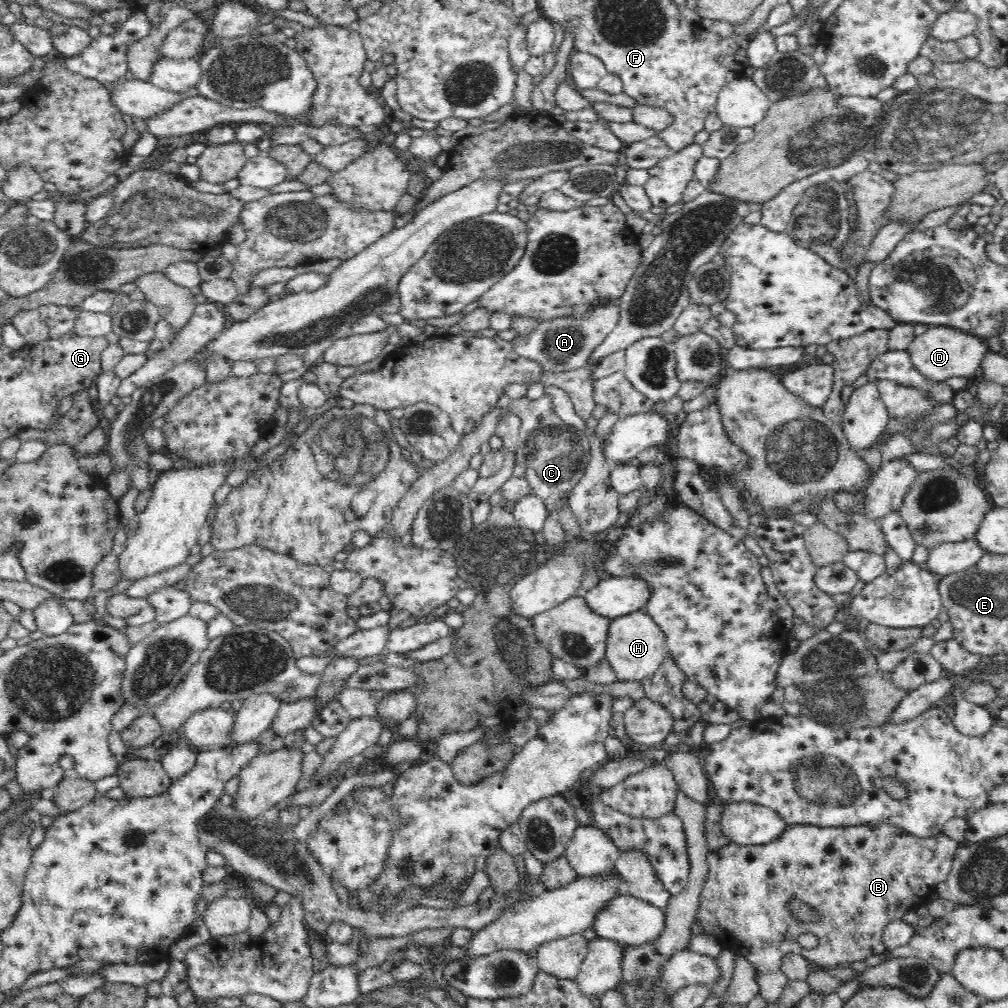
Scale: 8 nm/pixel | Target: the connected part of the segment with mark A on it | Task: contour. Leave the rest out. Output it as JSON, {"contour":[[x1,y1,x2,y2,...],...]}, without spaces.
{"contour":[[622,297,609,301,606,305,596,306,582,317,558,317,552,320,538,321,536,328,522,336,517,334,512,345,519,356,534,359,548,372,570,372,587,366,593,352,604,343,604,339,616,328,620,316]]}

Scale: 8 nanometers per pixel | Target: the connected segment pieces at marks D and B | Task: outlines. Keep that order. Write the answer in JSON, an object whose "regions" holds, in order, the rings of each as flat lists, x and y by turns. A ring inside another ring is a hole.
{"regions":[[[929,326,925,333,914,337,907,352,916,370,930,381,936,382,945,381,952,376,974,376,985,356,991,353,984,338,948,326]],[[872,823,870,825,842,827,790,825,779,838,776,838,775,841,771,841,768,844,742,846,736,843,730,843,720,847,717,851,710,851,708,853,708,874,700,894,698,910,696,910,696,923,702,926,704,934,715,938,722,949,731,950,735,954,742,954,751,962,758,976,759,994,761,994,767,1004,776,1004,786,986,786,982,782,980,780,973,781,960,785,954,801,954,804,958,811,962,816,962,816,964,820,964,820,966,836,968,838,964,842,964,843,962,863,961,867,956,876,956,876,954,879,955,887,952,888,950,882,938,885,926,888,926,888,923,902,920,902,917,908,912,917,910,921,905,927,904,929,897,935,893,936,885,943,883,951,873,953,860,959,845,958,842,955,842,952,838,949,838,943,833,934,837,921,838,909,834,906,830,900,829,891,823],[792,898,800,899,802,902,807,902,810,906,813,906,813,908,823,916,823,919,817,923,798,923,798,921,790,915,790,911,788,911,788,900],[807,932,808,934,814,934,819,940,818,946,814,949,803,948,798,943,798,938]]]}

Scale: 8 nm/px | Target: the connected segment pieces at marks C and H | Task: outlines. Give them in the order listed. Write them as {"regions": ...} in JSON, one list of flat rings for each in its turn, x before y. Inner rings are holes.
{"regions":[[[548,393,537,400,530,400,528,397,513,400,507,395,502,395,498,398,496,405,502,408,509,406,513,413,522,419,517,451,514,455,526,457,526,462,530,466,526,477,532,493,542,498,549,508,549,517,545,522,543,535,546,538,546,544,556,548,564,542,565,533,562,525,558,523,558,503,571,493,573,486,583,477,591,457,587,434,566,425,556,412,552,412,552,397]],[[641,610,611,621,605,658,612,665,613,672,617,674,617,680,642,682,645,678,651,677,664,659,670,656,665,645,665,637,661,626,657,625,648,613]]]}

